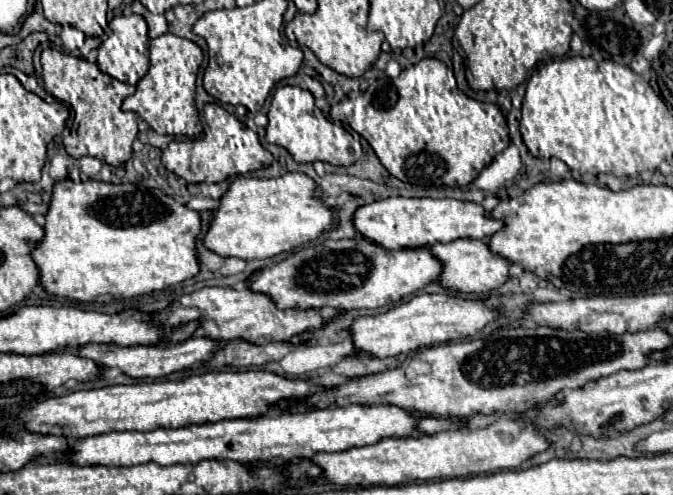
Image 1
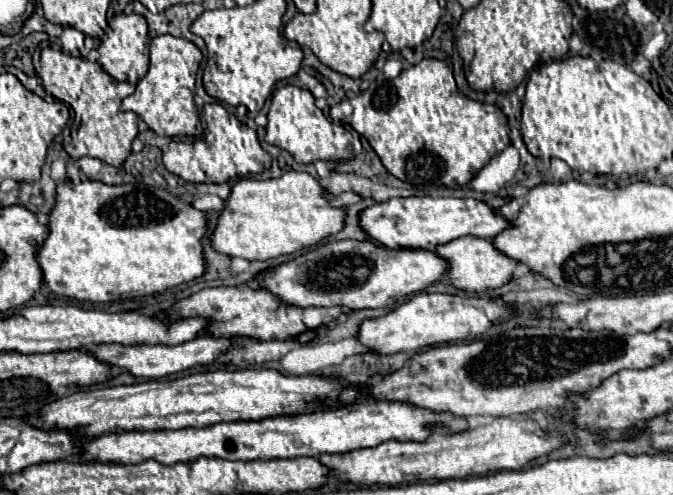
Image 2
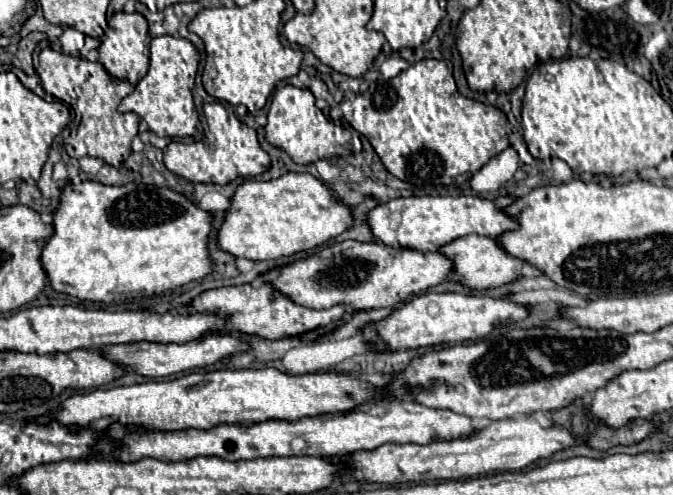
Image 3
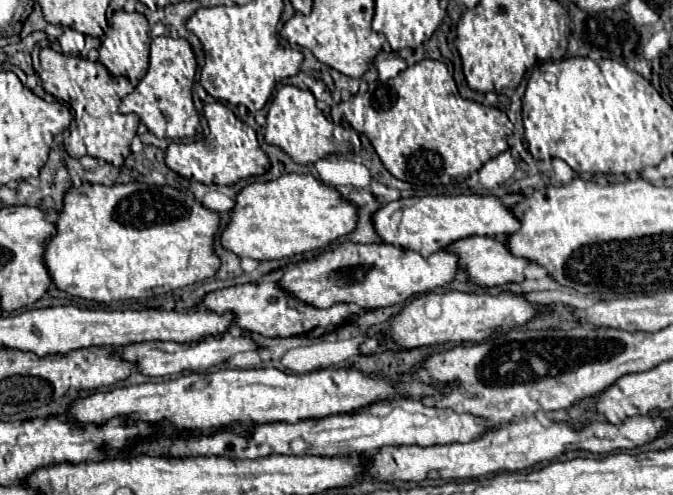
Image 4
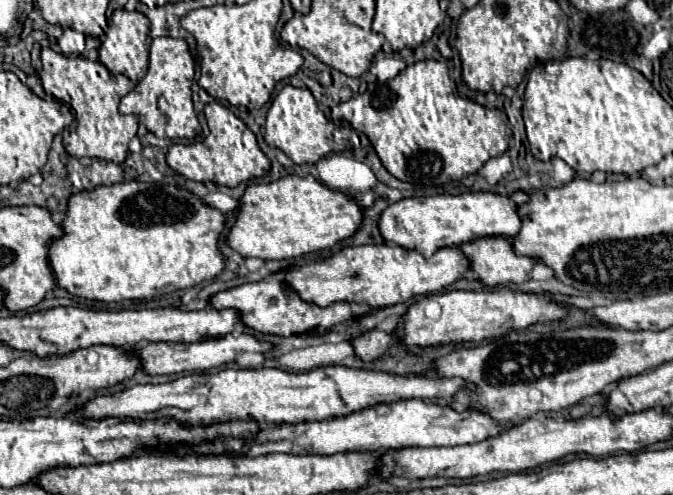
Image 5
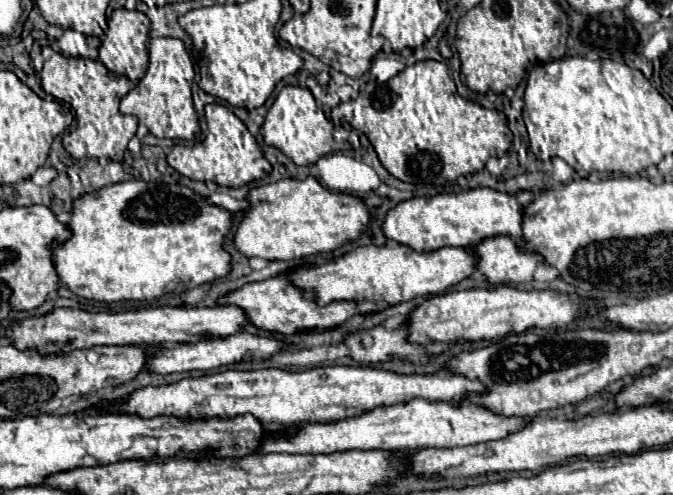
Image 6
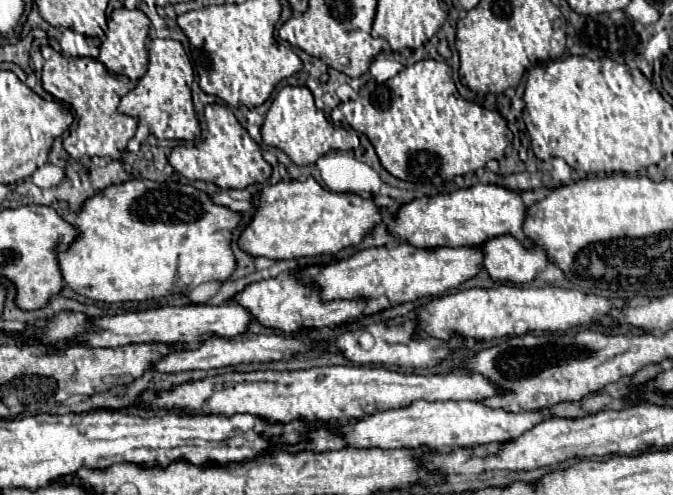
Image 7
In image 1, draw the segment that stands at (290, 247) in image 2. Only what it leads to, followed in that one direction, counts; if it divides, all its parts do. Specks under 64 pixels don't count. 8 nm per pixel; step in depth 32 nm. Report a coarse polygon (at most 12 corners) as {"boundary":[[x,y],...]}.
{"boundary":[[306,174],[238,176],[202,242],[224,258],[292,252],[332,226]]}

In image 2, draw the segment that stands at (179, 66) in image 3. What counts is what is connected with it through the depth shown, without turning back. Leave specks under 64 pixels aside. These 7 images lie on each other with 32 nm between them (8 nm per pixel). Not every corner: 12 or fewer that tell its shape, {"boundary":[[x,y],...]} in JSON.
{"boundary":[[152,38],[148,74],[120,110],[160,136],[202,136],[202,52]]}

